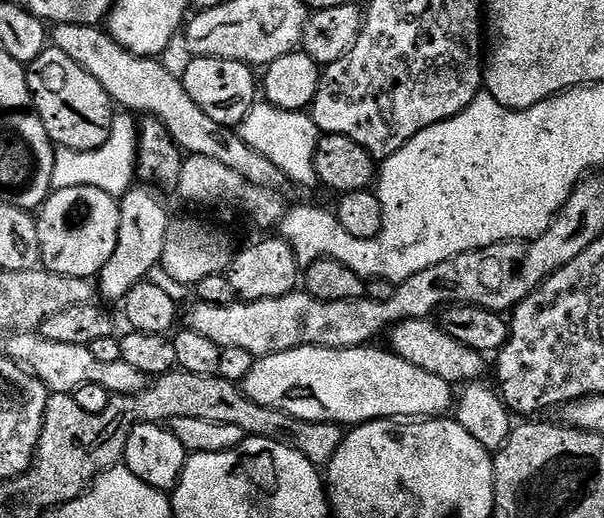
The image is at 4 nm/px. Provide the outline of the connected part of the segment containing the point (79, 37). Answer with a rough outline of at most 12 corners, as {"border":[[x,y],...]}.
{"border":[[56,25],[54,49],[179,149],[276,192],[286,172],[209,120],[162,61],[106,29]]}

